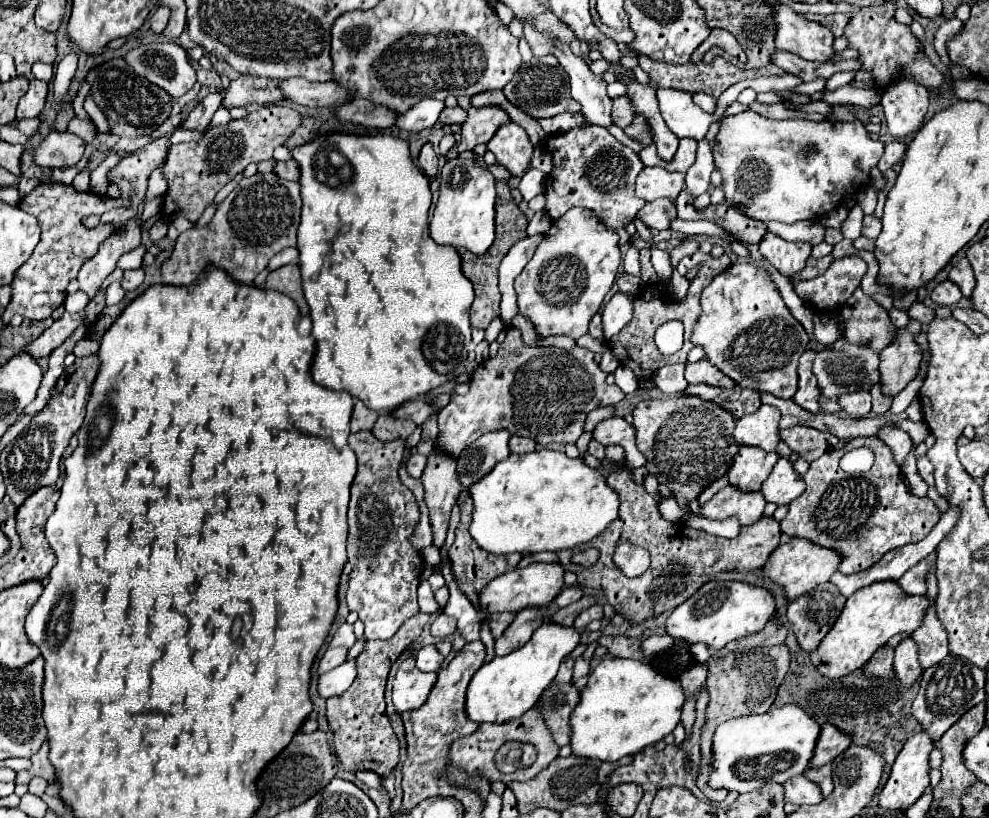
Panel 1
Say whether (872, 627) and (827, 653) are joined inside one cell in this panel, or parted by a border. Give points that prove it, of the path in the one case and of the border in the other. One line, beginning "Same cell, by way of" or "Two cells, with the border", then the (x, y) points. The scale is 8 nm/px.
Same cell, by way of (849, 637)

